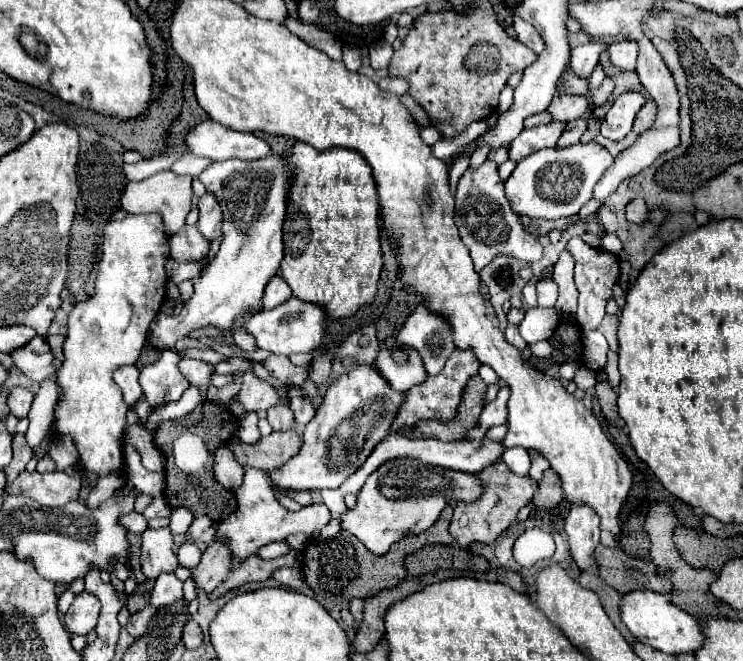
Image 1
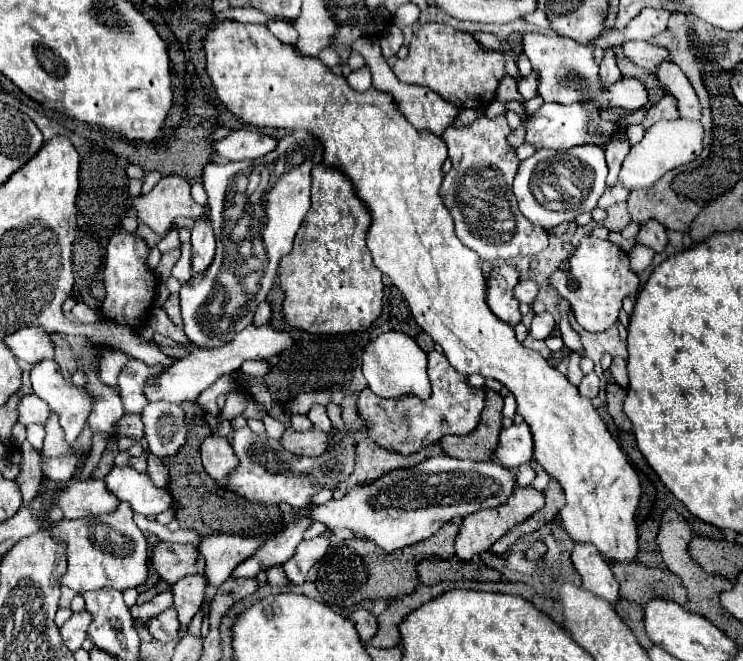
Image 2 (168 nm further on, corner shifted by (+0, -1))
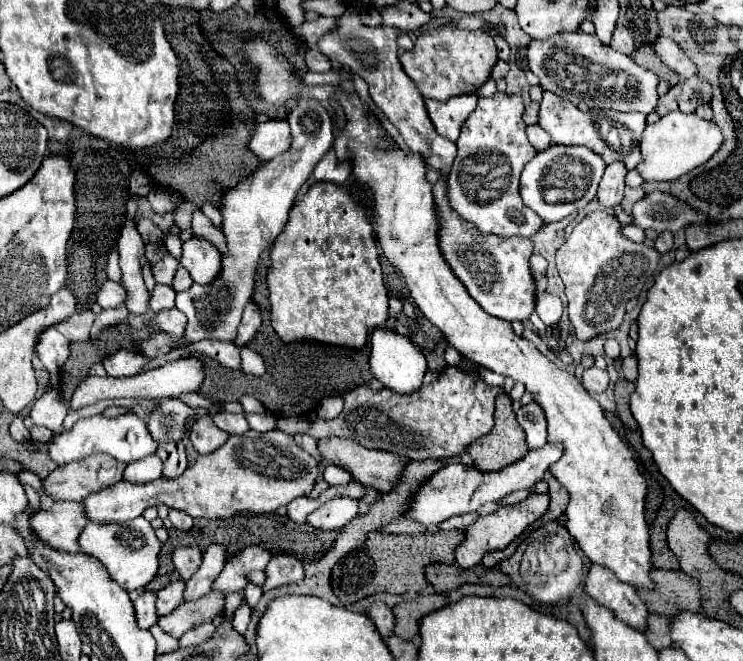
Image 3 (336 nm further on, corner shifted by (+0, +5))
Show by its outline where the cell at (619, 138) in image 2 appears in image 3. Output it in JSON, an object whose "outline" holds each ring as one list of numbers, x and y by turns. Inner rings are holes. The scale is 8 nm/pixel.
{"outline":[[616,162,610,164,602,176,602,182,598,186,598,200,602,206,606,208,614,208,622,204,622,196,624,196,624,176,626,176,626,168,624,164]]}

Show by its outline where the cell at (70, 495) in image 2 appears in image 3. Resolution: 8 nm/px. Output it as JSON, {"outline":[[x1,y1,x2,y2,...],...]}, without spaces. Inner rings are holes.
{"outline":[[248,430,242,436,230,436,212,454,200,454,198,460,184,470,178,478,160,476,152,482,130,484,126,480,112,488,100,490,84,500,88,518,96,524,126,522,142,516,146,508,164,504,186,512,192,518,228,520,236,514,268,514,280,506,290,504,294,498,304,496,316,484,322,466,306,454,298,454,298,446,292,436,282,430,254,432]]}

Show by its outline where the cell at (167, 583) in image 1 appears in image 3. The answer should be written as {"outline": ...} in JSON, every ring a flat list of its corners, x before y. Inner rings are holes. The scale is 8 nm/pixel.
{"outline":[[142,590,140,596,138,596,138,600,134,602,136,622,138,622,140,628,146,628,146,630,148,630,152,624,158,622,158,616,156,616,156,610,154,610,154,604,156,604,154,598,156,598,156,596,154,596,152,592]]}

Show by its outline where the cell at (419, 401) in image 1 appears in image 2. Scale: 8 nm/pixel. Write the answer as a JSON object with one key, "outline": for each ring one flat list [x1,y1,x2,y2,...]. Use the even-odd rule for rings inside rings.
{"outline":[[436,350,428,354,428,376,432,380,432,396,422,400,414,394,404,394,400,398,380,398,370,388,360,392,358,414,366,422,368,436,388,448,402,454,412,454,424,448,430,442,436,442,444,434,470,434,480,418,480,410,484,408,484,392,482,388,474,388,468,384,468,376,452,368,448,358]]}

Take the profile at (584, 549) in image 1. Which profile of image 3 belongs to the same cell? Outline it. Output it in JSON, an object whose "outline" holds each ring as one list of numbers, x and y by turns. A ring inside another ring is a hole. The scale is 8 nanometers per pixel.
{"outline":[[592,564,586,576,586,592,600,606,608,608,618,620,628,624,638,632,646,632,648,608,638,598,638,592,608,572,608,568,598,568]]}

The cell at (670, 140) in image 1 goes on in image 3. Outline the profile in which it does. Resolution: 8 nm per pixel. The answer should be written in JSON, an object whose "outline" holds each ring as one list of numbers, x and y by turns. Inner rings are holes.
{"outline":[[672,112,662,116,658,122,648,124,642,134,644,160,636,166,644,180,678,180,694,168,706,164,724,144,724,134,714,122,702,120,696,114]]}

